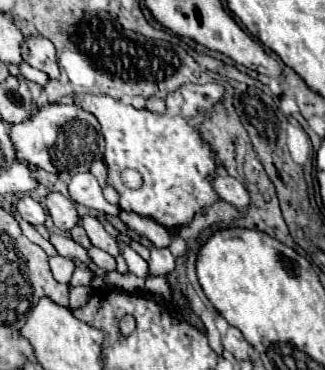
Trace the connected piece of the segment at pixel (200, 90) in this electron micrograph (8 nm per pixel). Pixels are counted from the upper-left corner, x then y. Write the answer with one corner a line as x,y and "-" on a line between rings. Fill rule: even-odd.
207,83
207,85
183,85
183,89
171,93
171,97
167,97
167,109
163,115
155,115
147,109
135,109
133,105
125,105
123,101
111,99
107,95
73,95
73,103
79,105
83,111
89,111
97,117
99,125
101,125
101,135
105,137
105,167
109,171
107,183
111,187
115,187
115,191
119,193
119,207
123,211
133,211
137,215
145,215
155,219
157,223
161,223
167,229
179,227
187,221
191,221
191,217
201,209
207,207
211,203
215,203
219,197
211,187
211,179
215,177
215,155
213,151
203,145
199,133
195,129
191,129
187,125
187,117
195,115
199,109
203,107
211,107
213,103
217,103
223,95
223,87
217,83
-
123,169
137,169
143,175
143,187
139,191
131,191
127,189
121,179
119,173

